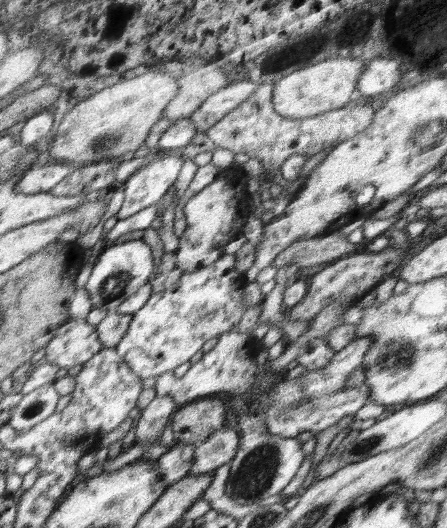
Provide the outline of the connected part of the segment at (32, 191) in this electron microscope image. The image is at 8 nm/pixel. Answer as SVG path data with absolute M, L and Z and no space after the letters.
M47 164L35 166L18 185L18 191L31 196L51 195L57 184L71 174L65 164Z

